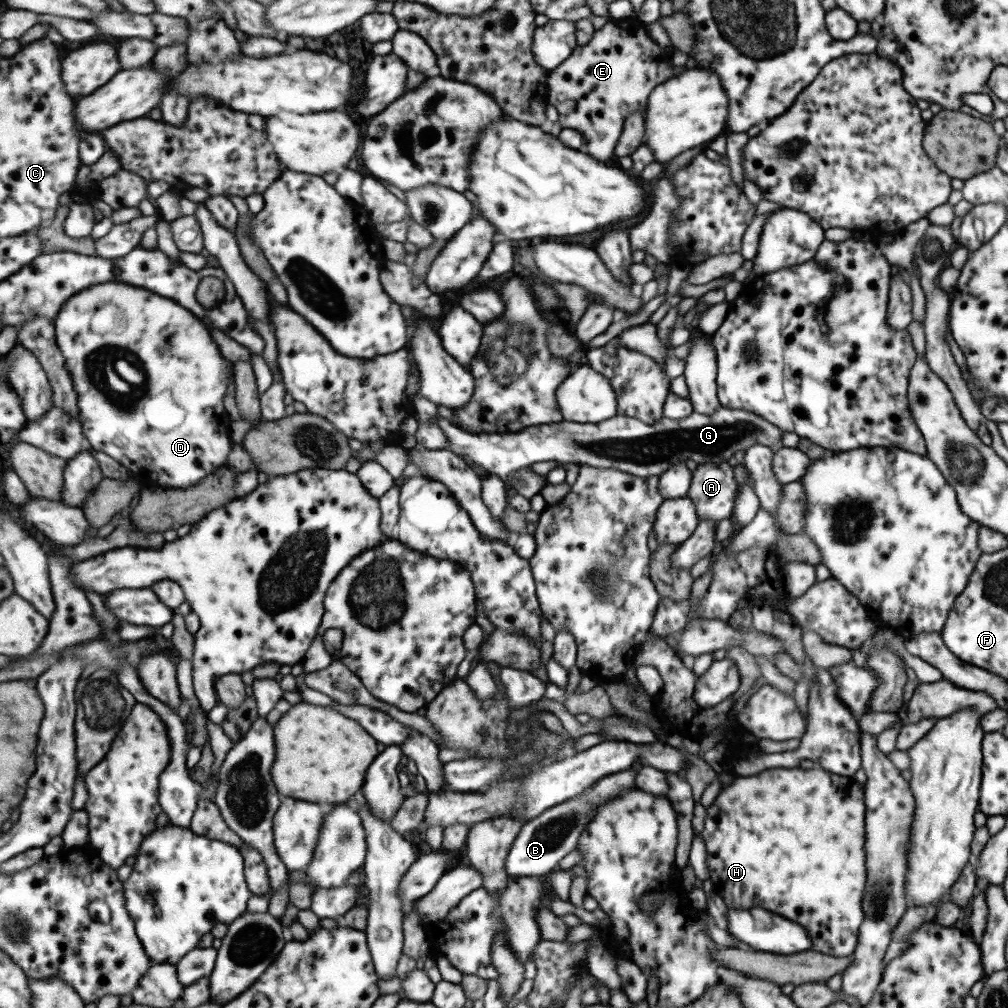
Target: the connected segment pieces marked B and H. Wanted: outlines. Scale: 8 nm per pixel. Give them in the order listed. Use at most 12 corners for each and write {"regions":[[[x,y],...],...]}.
{"regions":[[[640,762],[523,824],[503,863],[538,877],[576,848],[602,802],[635,787]],[[771,768],[716,794],[712,892],[856,947],[863,784]]]}

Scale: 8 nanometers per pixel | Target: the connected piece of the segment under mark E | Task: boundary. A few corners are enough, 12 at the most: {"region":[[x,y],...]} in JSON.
{"region":[[609,20],[547,72],[583,151],[611,158],[624,118],[673,76],[637,20]]}

